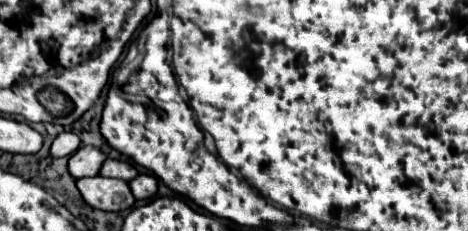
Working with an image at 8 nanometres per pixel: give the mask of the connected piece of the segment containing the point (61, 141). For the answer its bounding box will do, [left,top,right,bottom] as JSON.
[50,133,82,157]

